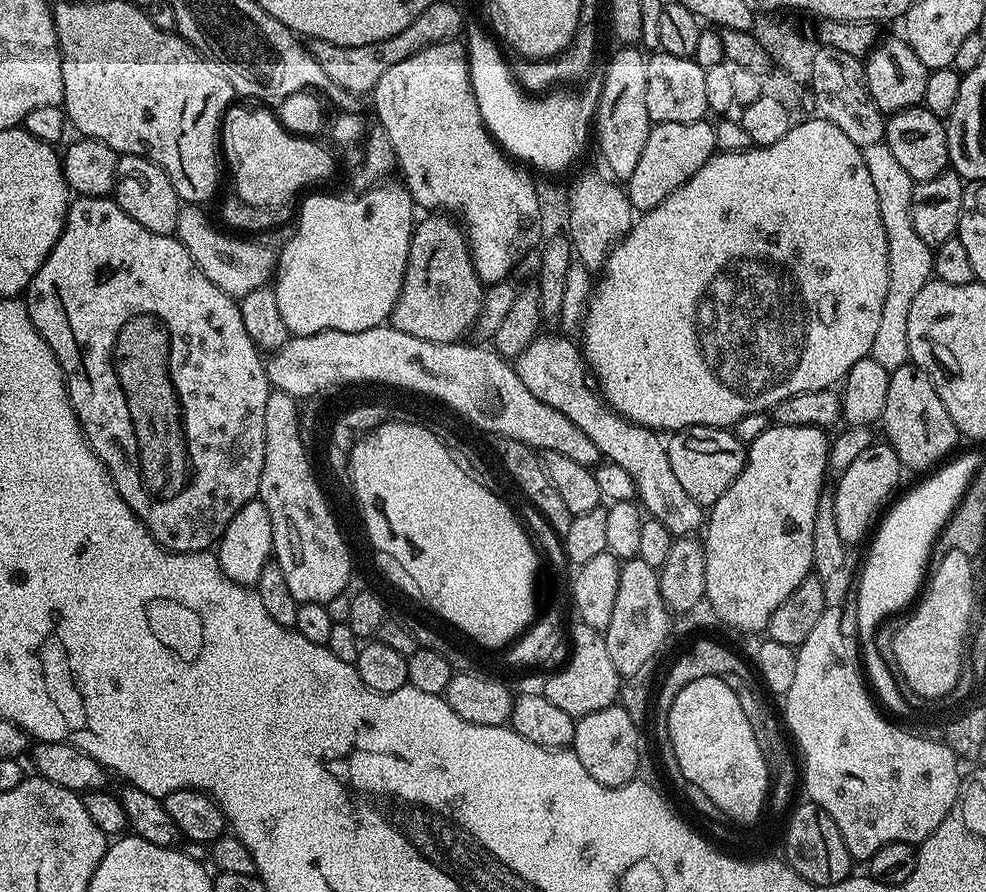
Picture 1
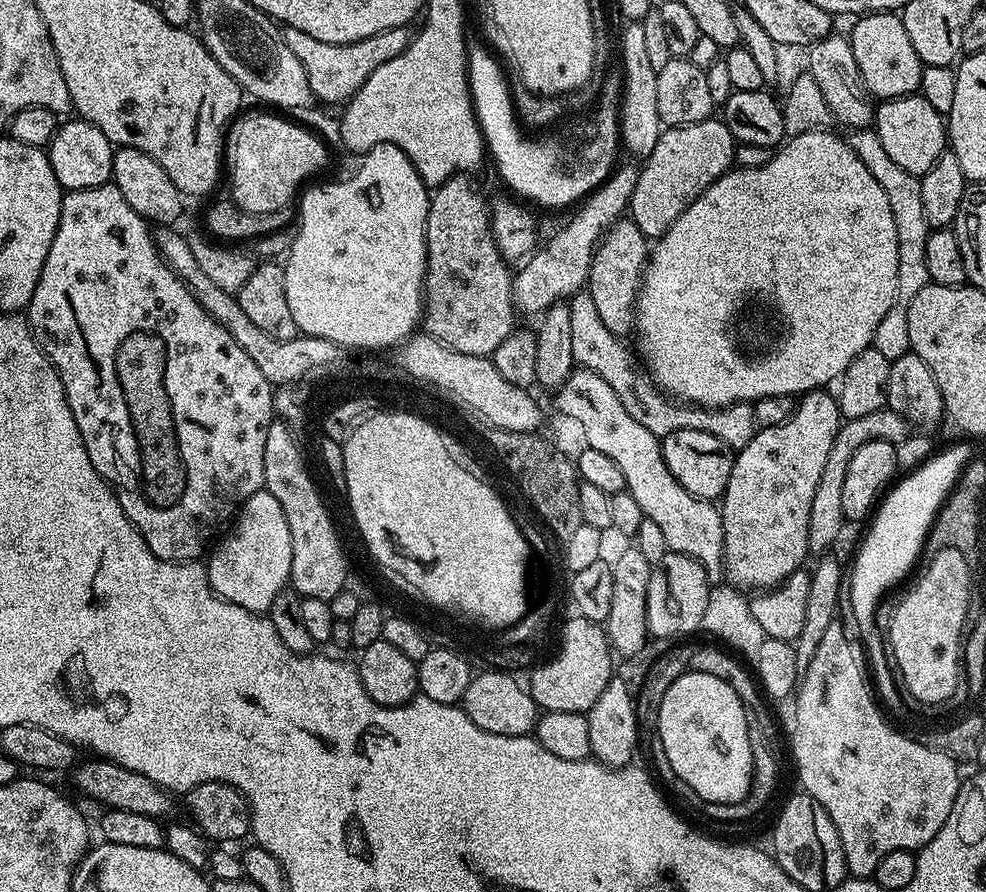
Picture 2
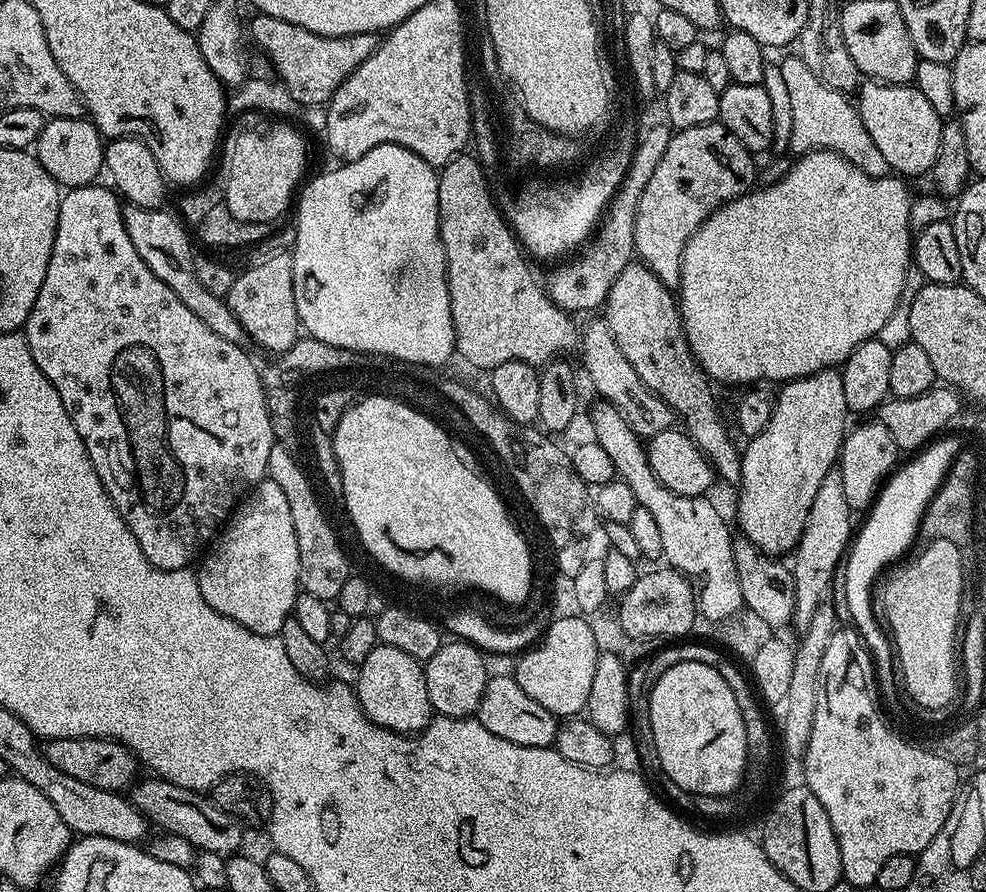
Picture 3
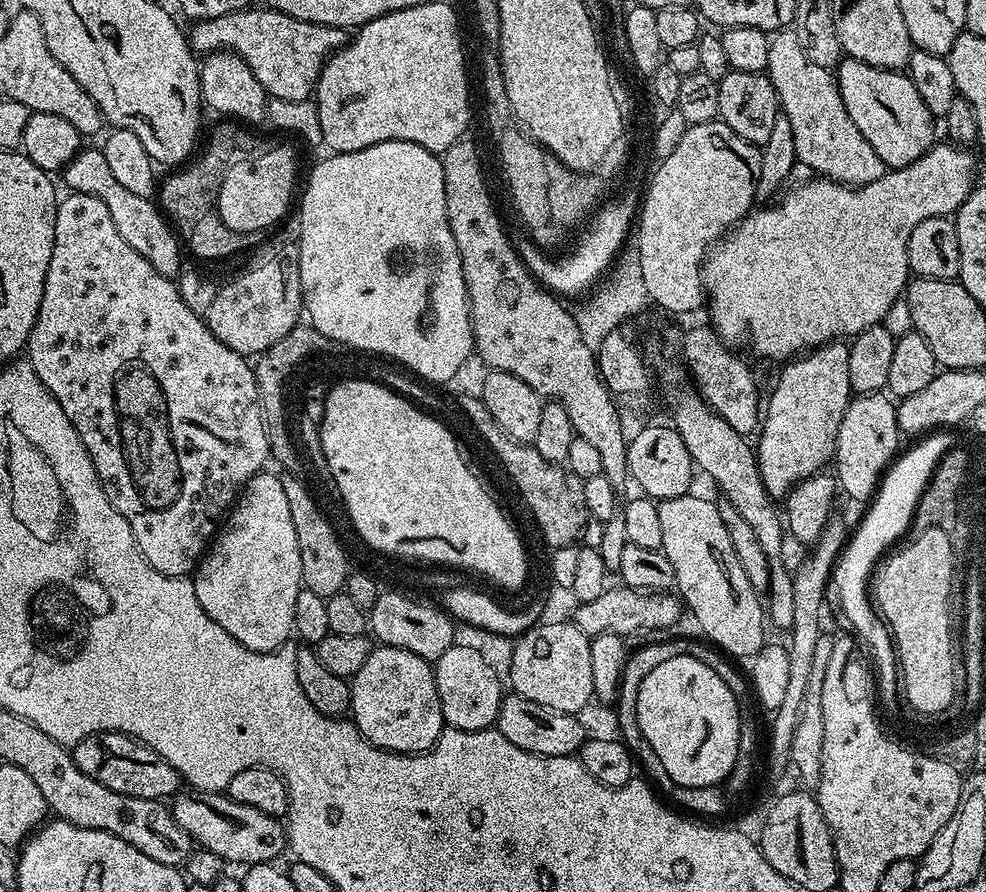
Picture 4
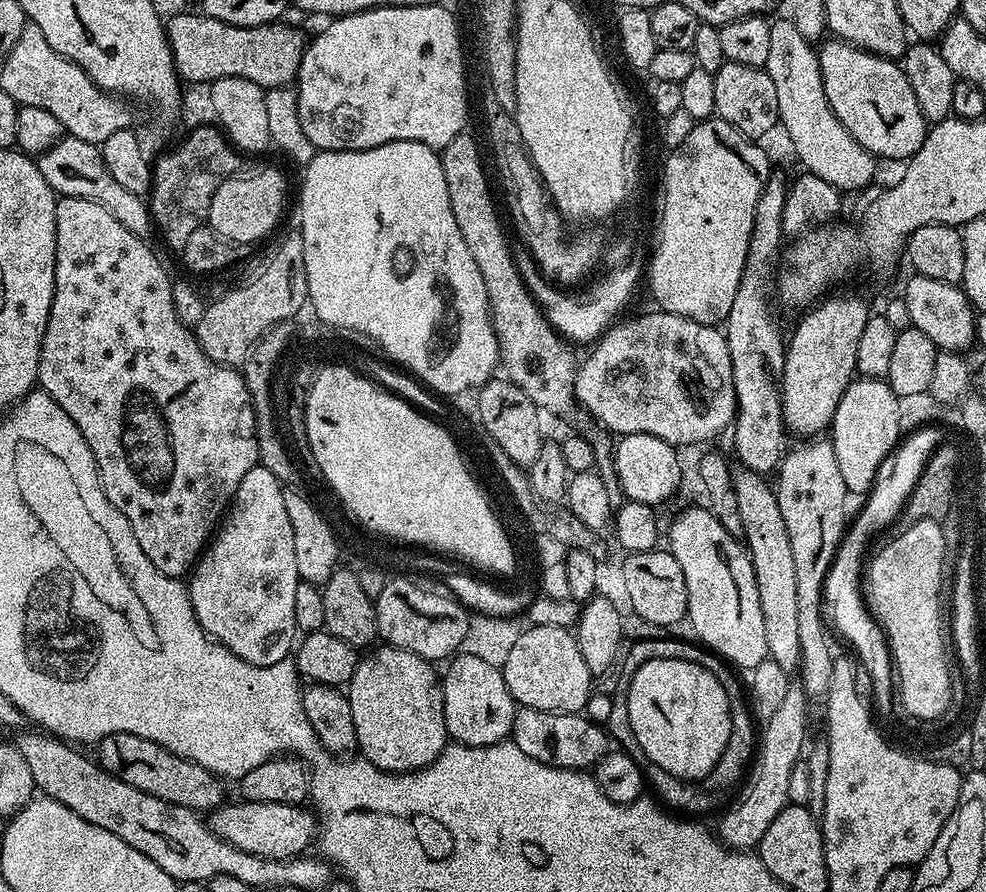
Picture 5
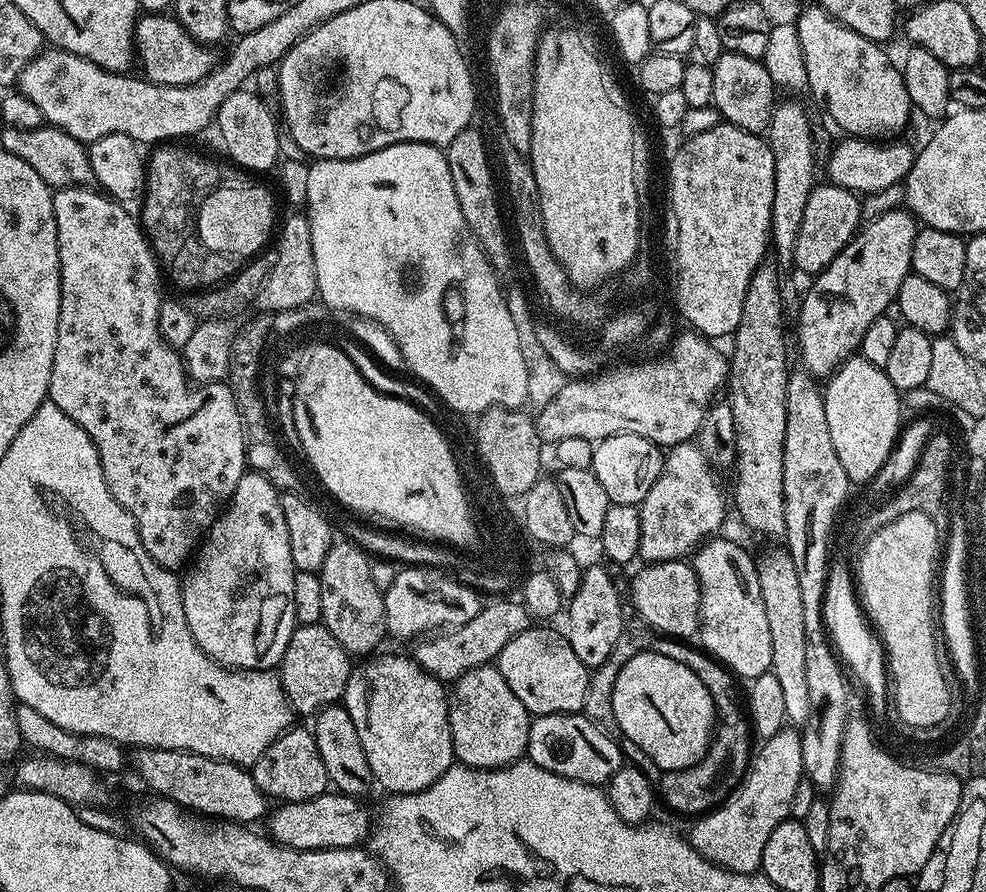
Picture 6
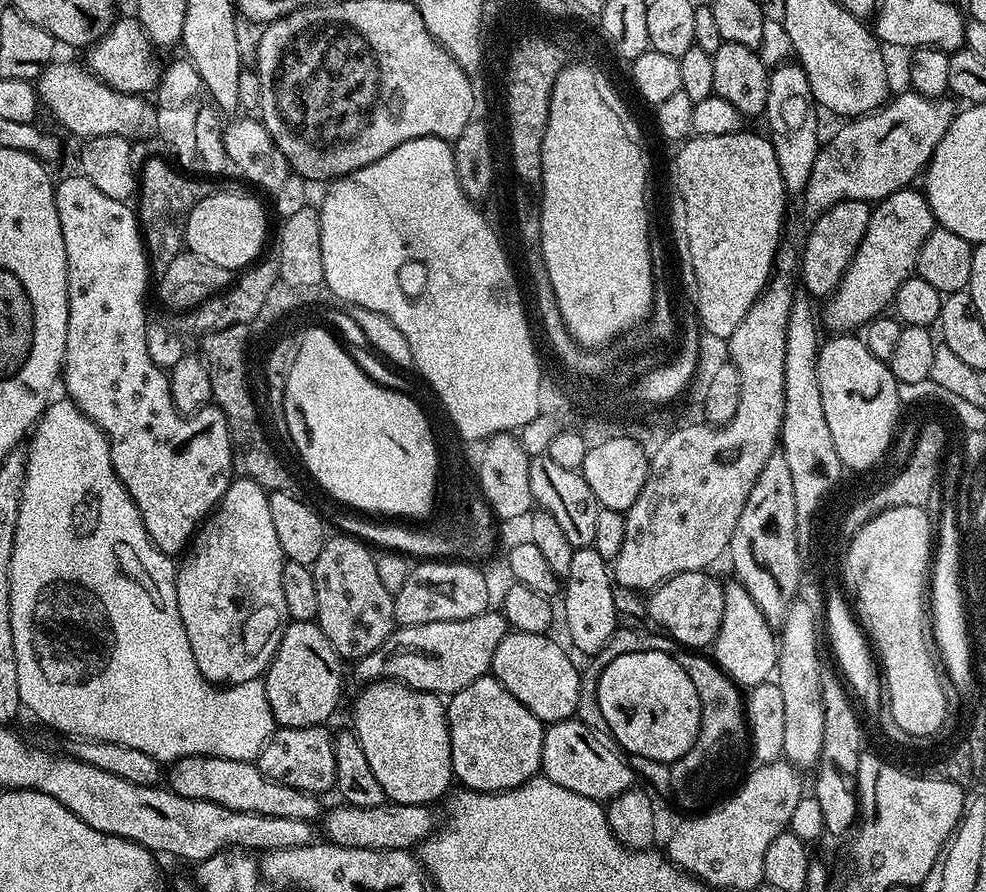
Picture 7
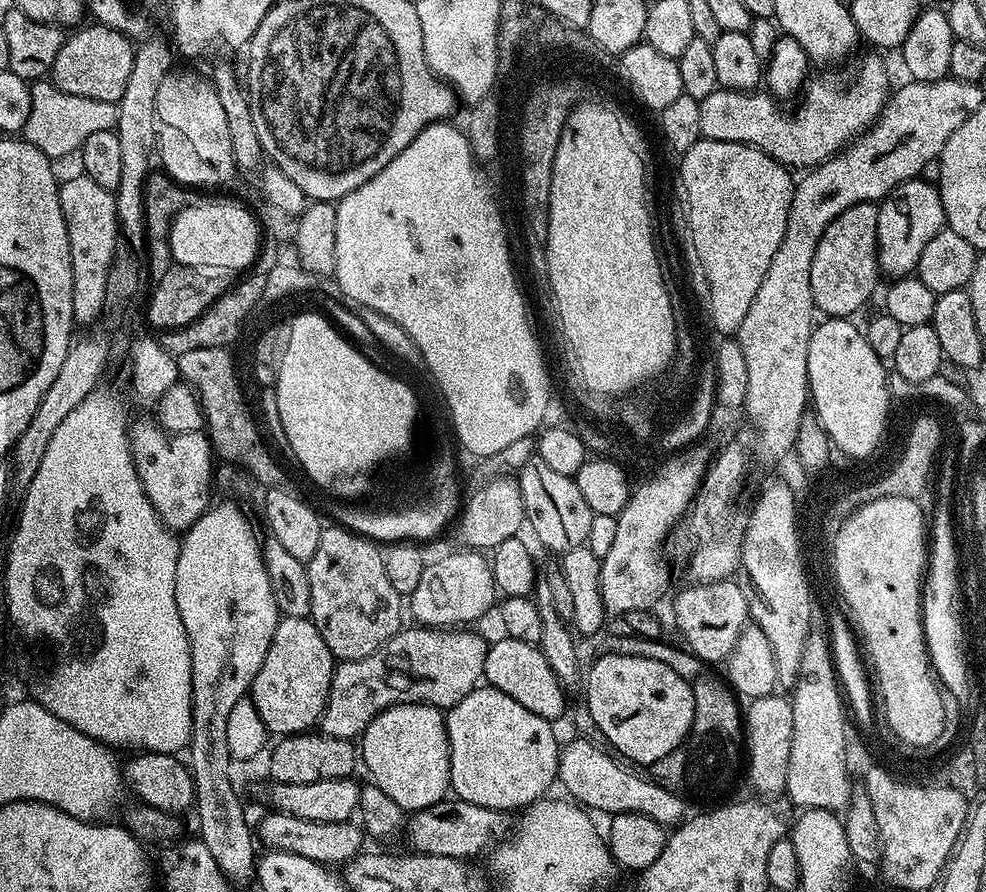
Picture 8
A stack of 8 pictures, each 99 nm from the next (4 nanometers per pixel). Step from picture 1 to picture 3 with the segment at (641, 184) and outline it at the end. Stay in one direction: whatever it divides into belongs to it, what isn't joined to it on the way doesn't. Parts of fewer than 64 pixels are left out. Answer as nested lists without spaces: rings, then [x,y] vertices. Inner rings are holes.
[[[719,122],[682,128],[673,135],[670,146],[666,146],[666,154],[662,154],[662,162],[658,162],[646,190],[642,190],[638,218],[634,222],[635,255],[669,290],[679,289],[682,254],[688,239],[699,230],[711,212],[721,208],[728,200],[738,199],[757,183],[758,164],[752,160],[755,160],[753,153]]]

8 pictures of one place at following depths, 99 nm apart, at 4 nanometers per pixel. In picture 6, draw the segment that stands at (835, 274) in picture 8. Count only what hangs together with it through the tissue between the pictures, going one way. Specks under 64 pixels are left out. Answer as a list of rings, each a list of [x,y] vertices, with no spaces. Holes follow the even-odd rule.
[[[822,182],[813,188],[810,198],[807,199],[802,226],[799,228],[792,255],[793,265],[796,264],[801,273],[808,276],[819,275],[849,244],[863,221],[860,200],[857,193],[831,182]]]

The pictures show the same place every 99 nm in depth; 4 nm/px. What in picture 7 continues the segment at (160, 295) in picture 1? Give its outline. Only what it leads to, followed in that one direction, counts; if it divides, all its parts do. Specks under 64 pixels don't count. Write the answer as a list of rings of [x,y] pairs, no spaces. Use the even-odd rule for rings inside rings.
[[[82,174],[68,176],[64,181],[55,185],[56,209],[58,210],[58,222],[62,226],[62,238],[66,242],[66,262],[68,263],[68,325],[66,326],[66,350],[64,351],[64,367],[62,369],[62,388],[66,391],[67,399],[75,404],[104,431],[105,438],[110,446],[112,465],[118,474],[120,481],[126,486],[133,502],[138,506],[142,514],[142,522],[148,531],[148,537],[153,540],[158,548],[169,554],[183,553],[189,547],[190,541],[195,537],[199,527],[208,519],[213,508],[220,503],[226,494],[228,485],[234,479],[232,469],[232,438],[228,430],[227,418],[220,407],[209,406],[200,408],[197,412],[185,414],[179,412],[174,406],[170,386],[168,385],[169,373],[150,358],[148,349],[148,325],[150,317],[144,309],[144,299],[150,296],[150,284],[148,288],[148,253],[144,246],[144,238],[140,235],[140,222],[135,211],[128,209],[129,205],[122,200],[115,200],[102,194],[94,182],[90,182]]]

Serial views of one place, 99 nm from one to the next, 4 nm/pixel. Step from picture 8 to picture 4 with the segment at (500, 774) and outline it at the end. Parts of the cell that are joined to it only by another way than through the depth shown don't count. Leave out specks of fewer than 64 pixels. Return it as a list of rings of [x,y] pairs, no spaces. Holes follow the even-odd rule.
[[[453,644],[442,658],[434,662],[438,699],[441,703],[444,723],[458,730],[486,730],[495,725],[500,704],[506,695],[502,682],[485,659],[469,647]]]

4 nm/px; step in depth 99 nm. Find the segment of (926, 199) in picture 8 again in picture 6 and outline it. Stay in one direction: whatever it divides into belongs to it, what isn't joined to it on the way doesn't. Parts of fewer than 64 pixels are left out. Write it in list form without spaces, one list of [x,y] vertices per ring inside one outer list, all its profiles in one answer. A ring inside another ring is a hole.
[[[892,208],[868,220],[824,271],[807,285],[804,301],[800,303],[796,336],[800,339],[799,363],[809,376],[831,377],[859,349],[870,322],[885,315],[888,307],[897,303],[898,290],[912,272],[912,247],[918,231],[916,217],[900,208]]]

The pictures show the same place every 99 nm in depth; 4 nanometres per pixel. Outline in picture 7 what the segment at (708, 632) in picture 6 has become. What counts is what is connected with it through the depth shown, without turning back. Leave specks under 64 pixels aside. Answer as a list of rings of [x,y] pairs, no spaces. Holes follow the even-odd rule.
[[[738,582],[724,584],[724,609],[722,626],[714,641],[714,659],[731,680],[741,686],[765,683],[776,671],[778,636],[773,625],[758,610],[758,602]]]

